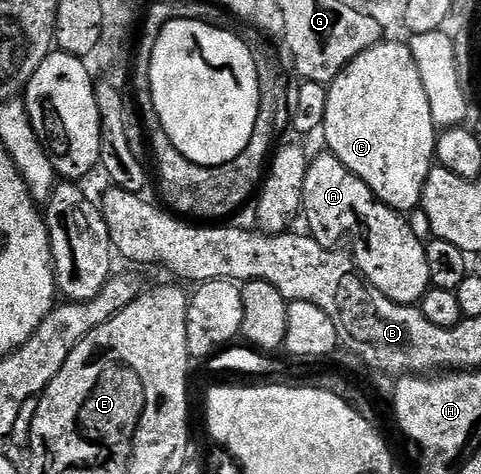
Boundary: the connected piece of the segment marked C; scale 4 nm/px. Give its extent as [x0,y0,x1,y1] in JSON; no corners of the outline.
[321,40,436,216]

